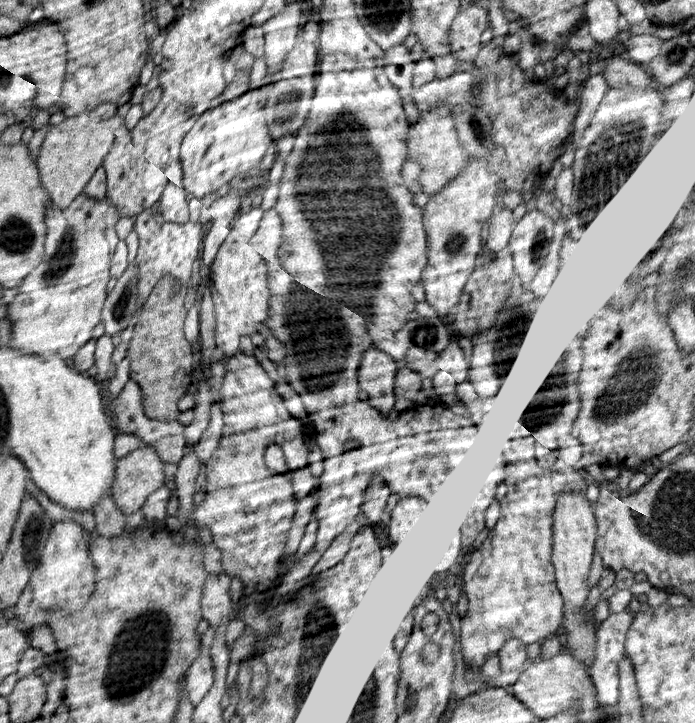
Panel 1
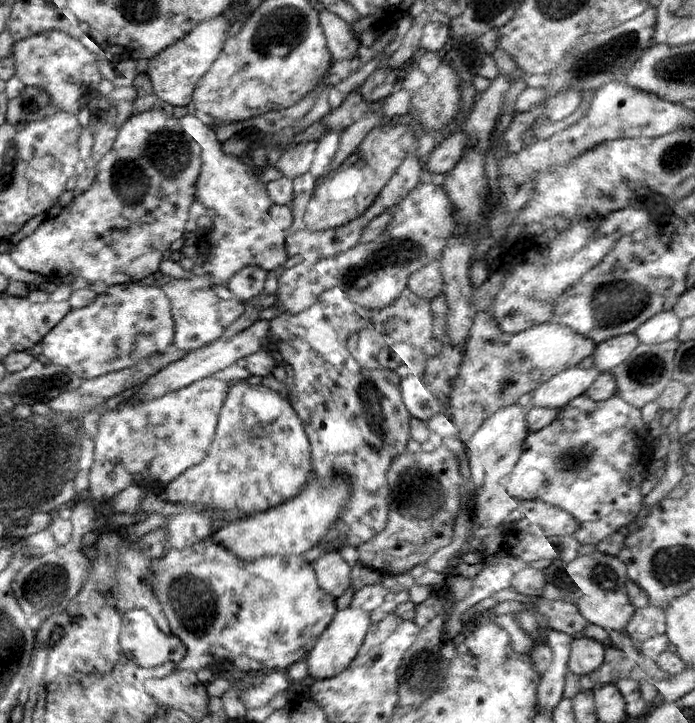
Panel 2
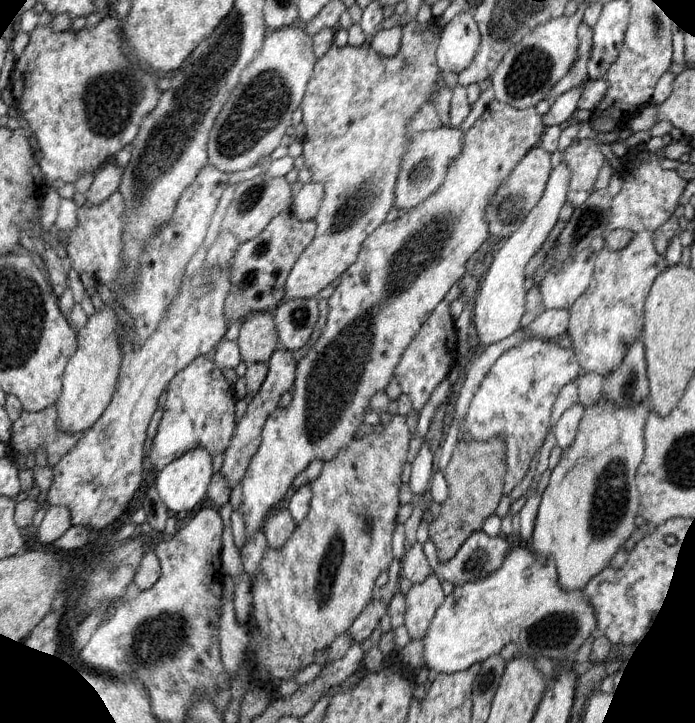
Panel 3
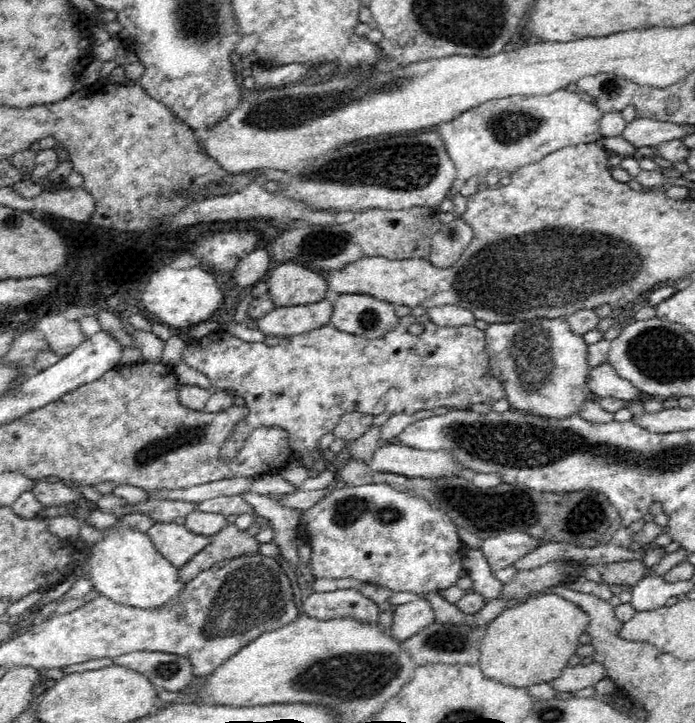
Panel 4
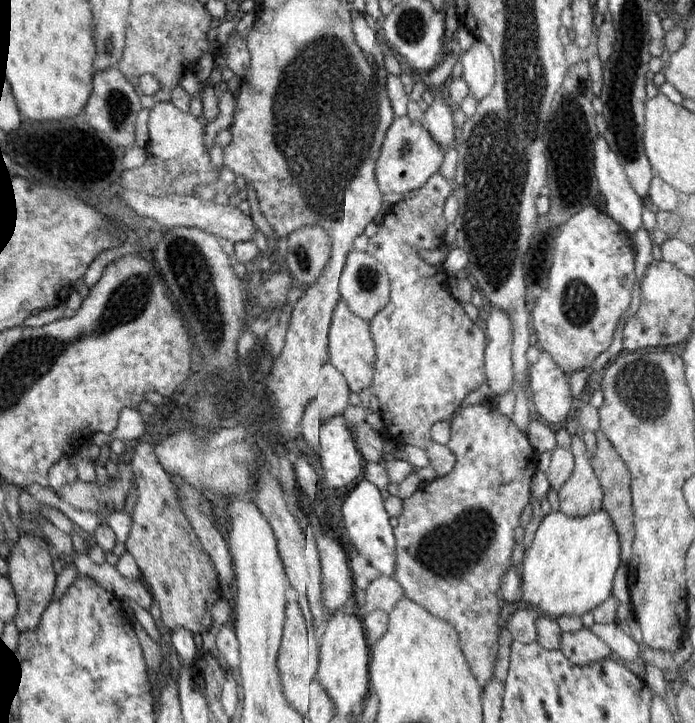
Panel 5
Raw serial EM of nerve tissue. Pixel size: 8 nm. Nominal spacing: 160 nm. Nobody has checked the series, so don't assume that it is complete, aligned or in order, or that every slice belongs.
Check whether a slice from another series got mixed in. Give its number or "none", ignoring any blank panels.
2

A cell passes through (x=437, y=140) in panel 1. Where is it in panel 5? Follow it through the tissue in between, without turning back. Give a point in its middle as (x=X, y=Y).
(x=408, y=159)

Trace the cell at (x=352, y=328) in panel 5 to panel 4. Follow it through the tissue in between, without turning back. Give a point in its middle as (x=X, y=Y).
(x=287, y=322)

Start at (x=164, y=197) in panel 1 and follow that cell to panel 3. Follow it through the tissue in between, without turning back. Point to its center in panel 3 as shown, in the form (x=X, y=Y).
(x=477, y=371)

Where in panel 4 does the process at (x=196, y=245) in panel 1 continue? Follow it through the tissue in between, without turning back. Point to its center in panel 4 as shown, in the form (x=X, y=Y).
(x=370, y=533)

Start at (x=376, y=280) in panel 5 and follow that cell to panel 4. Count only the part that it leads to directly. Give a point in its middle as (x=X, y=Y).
(x=367, y=318)

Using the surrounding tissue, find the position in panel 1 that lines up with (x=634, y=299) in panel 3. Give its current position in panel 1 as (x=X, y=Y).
(x=125, y=153)

